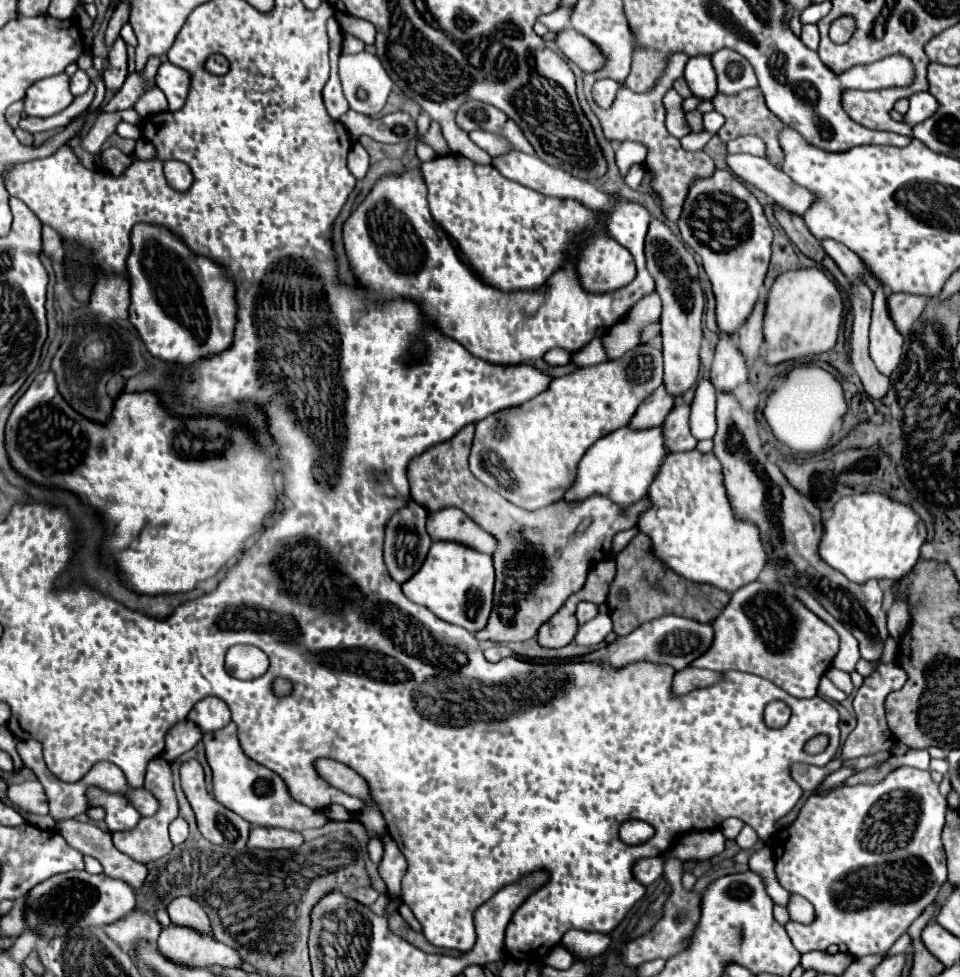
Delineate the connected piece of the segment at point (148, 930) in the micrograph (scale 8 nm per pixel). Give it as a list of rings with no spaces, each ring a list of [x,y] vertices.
[[[132,911],[124,919],[112,923],[112,925],[106,925],[104,931],[118,945],[128,945],[134,949],[140,939],[144,939],[146,943],[156,943],[162,927],[154,917],[140,913],[140,911]]]

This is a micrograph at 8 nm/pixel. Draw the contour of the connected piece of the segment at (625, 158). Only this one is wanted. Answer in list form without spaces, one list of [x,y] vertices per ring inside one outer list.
[[[624,141],[618,149],[616,149],[616,167],[620,177],[626,177],[630,167],[636,163],[642,163],[646,157],[646,147],[634,141]]]

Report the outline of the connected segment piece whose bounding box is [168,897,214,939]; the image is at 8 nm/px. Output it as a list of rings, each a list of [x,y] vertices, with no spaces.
[[[178,897],[168,905],[168,915],[174,925],[178,927],[192,927],[194,931],[200,931],[200,935],[208,935],[214,939],[208,915],[204,909],[192,899],[192,897]]]

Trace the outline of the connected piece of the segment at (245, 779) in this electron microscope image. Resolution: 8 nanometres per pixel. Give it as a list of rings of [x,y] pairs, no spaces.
[[[230,723],[220,731],[206,733],[206,759],[214,773],[214,797],[234,813],[242,815],[252,825],[262,827],[282,827],[292,831],[302,831],[308,827],[320,827],[328,821],[328,817],[322,811],[312,811],[310,807],[304,807],[302,803],[296,803],[292,795],[288,795],[288,787],[284,787],[284,781],[280,775],[274,775],[268,767],[248,759],[244,749],[240,747],[236,725]]]

